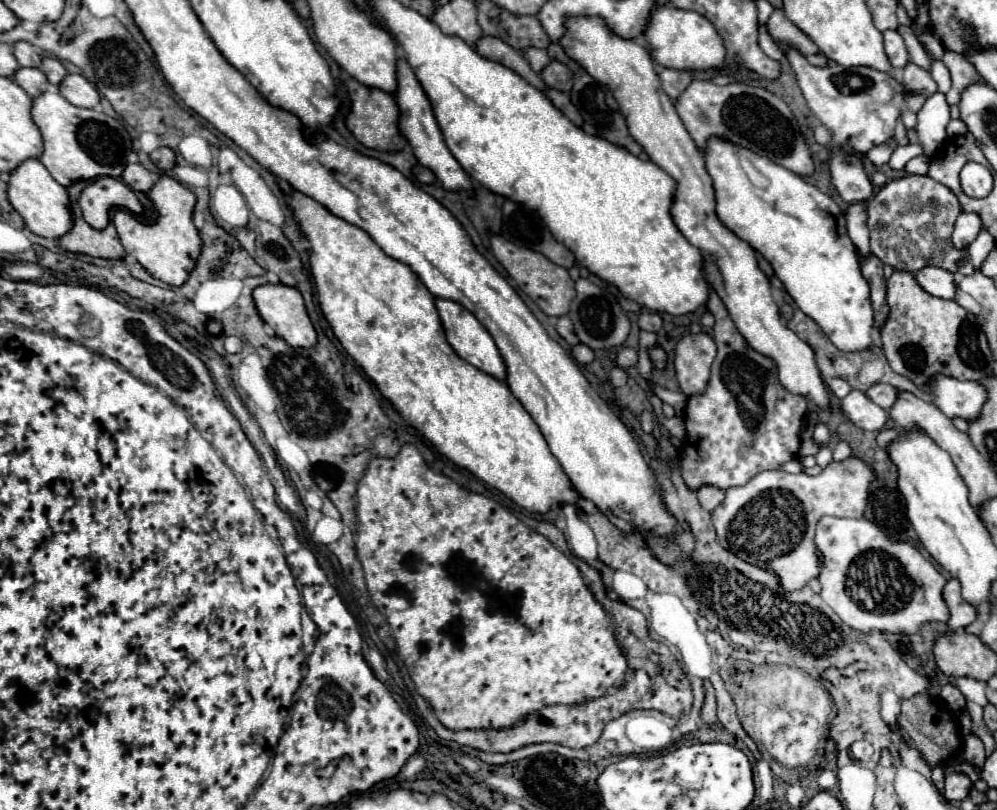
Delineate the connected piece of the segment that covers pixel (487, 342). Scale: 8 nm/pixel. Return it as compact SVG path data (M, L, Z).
M435 299L435 305L437 305L439 317L443 321L443 327L445 327L445 333L447 333L447 341L455 349L455 353L461 359L469 361L471 365L475 365L477 369L493 375L499 381L505 381L505 363L503 363L503 357L501 357L497 345L493 343L491 335L487 333L487 329L475 319L475 315L469 313L463 305L459 305L455 301L449 301L449 299Z

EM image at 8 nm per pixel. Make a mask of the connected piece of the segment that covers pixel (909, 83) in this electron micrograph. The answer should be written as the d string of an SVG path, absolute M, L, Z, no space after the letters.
M907 63L907 67L903 67L901 81L905 85L905 91L909 93L907 107L915 113L923 107L925 99L937 91L937 83L933 81L931 73L917 67L915 63Z

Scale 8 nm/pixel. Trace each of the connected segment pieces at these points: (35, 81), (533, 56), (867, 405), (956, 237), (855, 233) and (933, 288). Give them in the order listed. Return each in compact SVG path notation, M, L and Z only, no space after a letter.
M21 67L21 69L15 73L13 81L15 81L19 87L23 87L23 89L33 97L33 99L35 99L35 97L39 97L41 93L45 93L45 91L49 91L49 89L51 89L51 85L49 85L47 77L45 77L39 69Z
M527 49L525 51L525 59L529 61L529 65L531 65L531 69L535 71L535 73L539 73L551 59L549 59L549 55L547 55L547 51L543 51L543 49Z
M857 389L841 399L841 411L855 427L863 431L881 431L887 423L887 411L871 403L871 399Z
M961 213L959 217L957 217L957 223L955 223L955 231L953 231L953 245L957 247L957 249L967 249L973 241L975 241L975 237L979 235L979 231L981 231L981 219L979 219L979 215L975 215L975 213Z
M855 203L845 213L847 231L861 257L869 255L869 231L867 231L867 203Z
M929 265L921 271L917 271L915 279L919 281L919 285L927 293L931 293L935 297L941 297L941 299L953 299L955 293L957 293L957 283L953 279L953 273L947 271L947 269Z

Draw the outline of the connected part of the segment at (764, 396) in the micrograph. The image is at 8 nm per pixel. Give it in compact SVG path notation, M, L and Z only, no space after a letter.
M709 289L707 309L715 317L713 339L719 351L705 391L687 399L683 413L687 435L677 465L691 491L703 485L727 491L747 483L759 471L781 469L783 463L797 457L807 397L795 395L779 383L775 361L747 345L713 289Z

